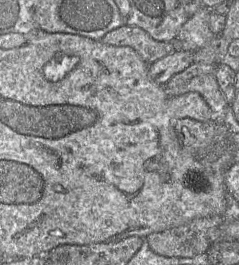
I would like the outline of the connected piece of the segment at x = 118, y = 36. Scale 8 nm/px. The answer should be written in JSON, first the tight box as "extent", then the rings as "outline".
{"extent":[100,24,174,64],"outline":[[[126,24],[106,33],[100,41],[112,46],[131,47],[147,64],[152,64],[174,52],[172,42],[155,40],[140,27]]]}

